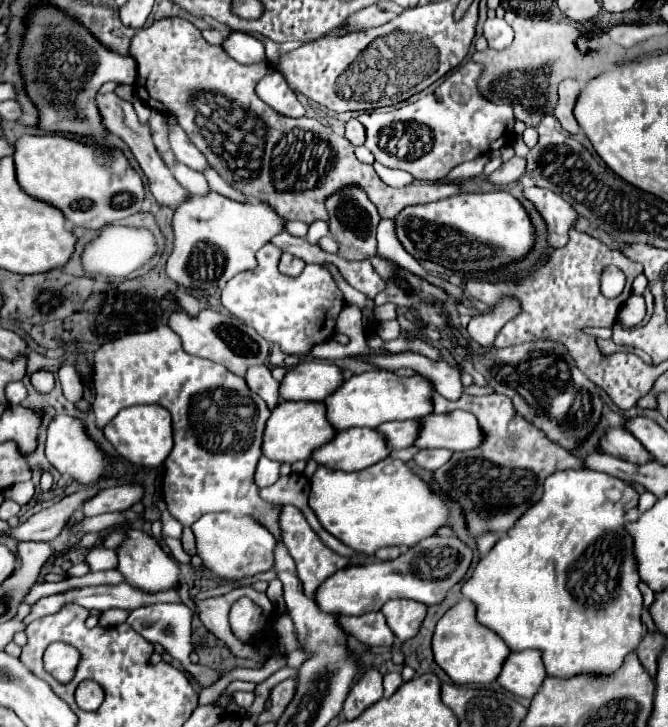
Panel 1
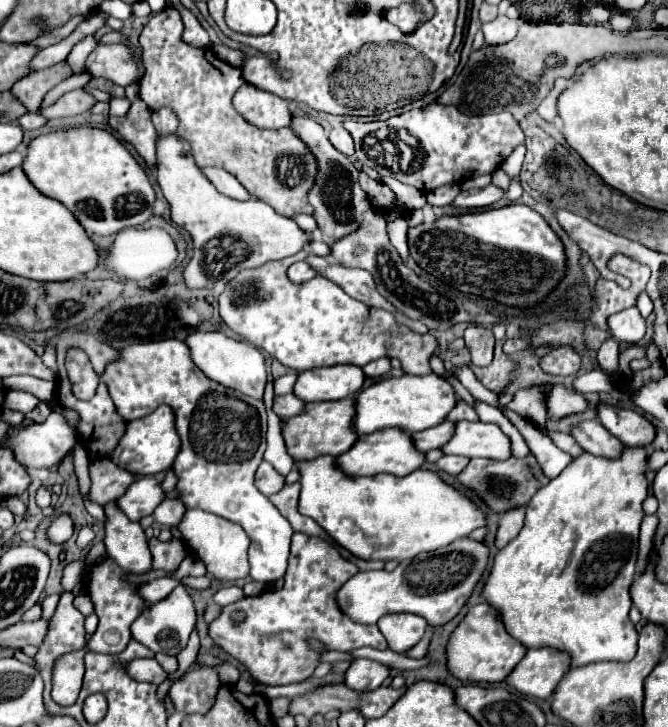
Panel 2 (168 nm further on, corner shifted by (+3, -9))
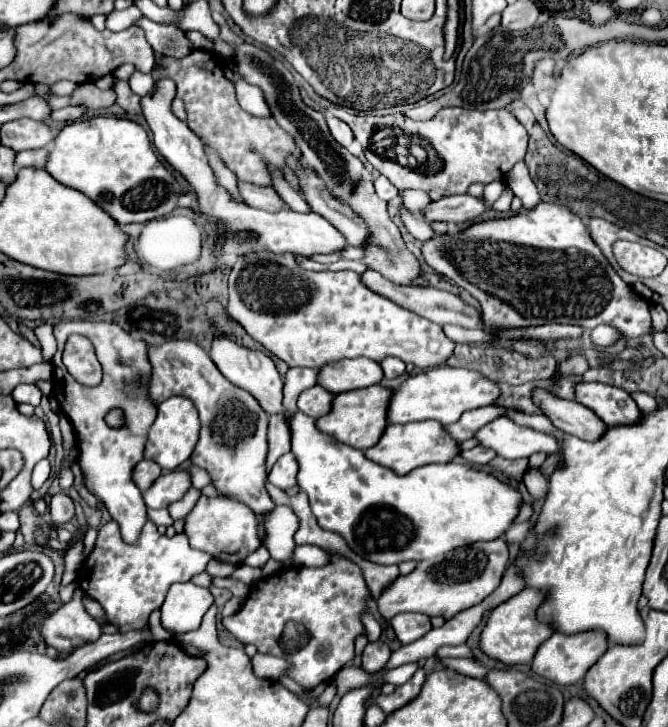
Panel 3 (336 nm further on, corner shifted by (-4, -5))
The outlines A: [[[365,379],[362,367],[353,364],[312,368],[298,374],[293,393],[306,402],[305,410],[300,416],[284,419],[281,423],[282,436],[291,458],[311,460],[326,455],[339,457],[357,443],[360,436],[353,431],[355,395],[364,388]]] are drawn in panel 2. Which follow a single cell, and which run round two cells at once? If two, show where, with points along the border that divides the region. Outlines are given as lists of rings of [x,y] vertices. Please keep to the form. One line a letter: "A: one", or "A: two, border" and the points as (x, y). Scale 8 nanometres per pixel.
A: two, border (354, 396), (350, 395), (336, 400), (306, 403)

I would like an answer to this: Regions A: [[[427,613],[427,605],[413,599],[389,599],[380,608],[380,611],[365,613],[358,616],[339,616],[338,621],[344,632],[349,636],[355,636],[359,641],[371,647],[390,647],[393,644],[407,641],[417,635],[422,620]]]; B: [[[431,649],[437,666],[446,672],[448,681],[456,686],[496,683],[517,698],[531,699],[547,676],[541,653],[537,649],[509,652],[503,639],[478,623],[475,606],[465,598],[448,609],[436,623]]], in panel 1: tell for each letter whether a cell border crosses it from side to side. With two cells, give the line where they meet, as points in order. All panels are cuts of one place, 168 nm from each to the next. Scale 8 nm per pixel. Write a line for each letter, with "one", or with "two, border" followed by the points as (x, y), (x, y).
A: two, border (379, 611), (382, 613), (396, 641)
B: two, border (510, 652), (503, 660), (500, 672), (495, 680), (496, 682)

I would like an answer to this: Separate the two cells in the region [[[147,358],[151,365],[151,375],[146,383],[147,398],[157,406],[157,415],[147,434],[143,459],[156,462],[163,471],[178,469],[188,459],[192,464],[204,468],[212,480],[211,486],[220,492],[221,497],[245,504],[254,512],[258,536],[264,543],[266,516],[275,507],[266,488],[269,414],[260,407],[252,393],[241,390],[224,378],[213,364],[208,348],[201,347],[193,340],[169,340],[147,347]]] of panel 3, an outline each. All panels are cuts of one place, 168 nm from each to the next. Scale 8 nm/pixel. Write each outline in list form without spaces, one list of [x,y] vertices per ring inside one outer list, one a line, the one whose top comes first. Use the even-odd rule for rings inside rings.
[[[177,339],[169,340],[160,345],[147,347],[147,358],[151,365],[151,375],[146,383],[147,398],[152,404],[158,405],[167,398],[183,396],[188,398],[198,412],[200,420],[199,439],[189,460],[192,464],[209,474],[211,486],[220,492],[221,497],[226,497],[241,504],[245,504],[255,514],[257,520],[258,536],[262,543],[266,540],[264,523],[266,516],[274,510],[274,503],[268,493],[267,486],[267,431],[269,426],[269,414],[260,407],[259,402],[246,392],[229,382],[227,378],[213,364],[208,348],[201,347],[193,340]]]
[[[183,396],[167,398],[157,407],[156,418],[144,445],[143,459],[156,462],[163,471],[178,469],[192,455],[199,439],[200,428],[198,412],[191,400]]]

